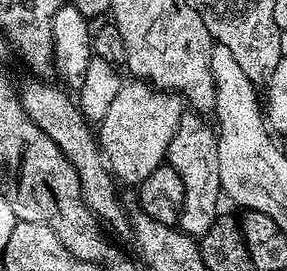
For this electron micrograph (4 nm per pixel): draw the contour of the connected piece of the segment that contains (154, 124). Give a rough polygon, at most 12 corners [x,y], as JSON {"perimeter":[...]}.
{"perimeter":[[121,83],[98,143],[113,177],[139,186],[165,163],[186,104]]}

